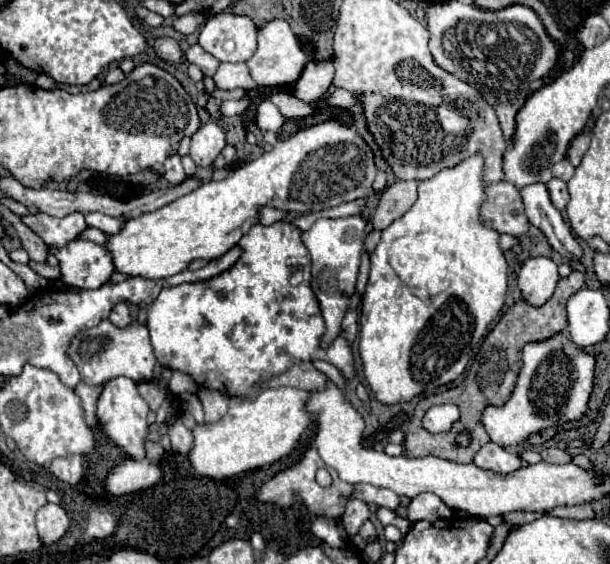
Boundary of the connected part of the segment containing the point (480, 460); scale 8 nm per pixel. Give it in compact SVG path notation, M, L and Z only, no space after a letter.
M489 441L475 453L475 465L481 469L491 469L499 473L509 473L521 467L521 459L515 453L509 453L505 447Z

